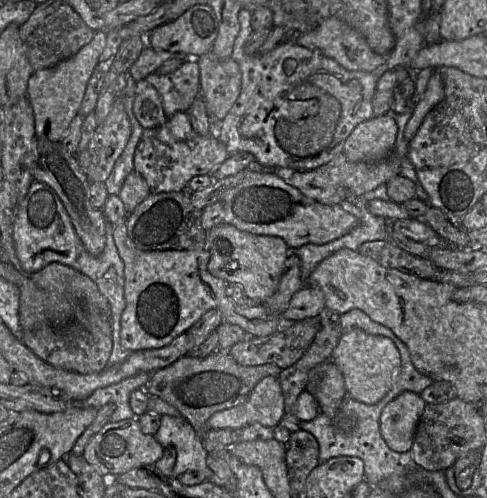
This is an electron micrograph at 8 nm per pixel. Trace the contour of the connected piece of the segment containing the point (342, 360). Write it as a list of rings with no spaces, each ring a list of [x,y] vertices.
[[[343,330],[339,333],[330,360],[339,369],[346,397],[362,403],[374,403],[385,392],[398,365],[395,347],[381,336],[369,335],[361,330]]]

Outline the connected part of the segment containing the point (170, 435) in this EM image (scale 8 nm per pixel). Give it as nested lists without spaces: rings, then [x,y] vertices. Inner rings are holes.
[[[163,415],[159,419],[154,439],[166,447],[173,447],[176,459],[170,476],[177,477],[181,473],[194,471],[199,473],[204,481],[209,481],[211,472],[206,465],[207,451],[204,449],[200,435],[181,416]]]

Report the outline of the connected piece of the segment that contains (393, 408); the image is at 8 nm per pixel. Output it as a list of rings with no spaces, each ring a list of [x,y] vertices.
[[[402,391],[381,406],[376,415],[376,432],[388,450],[406,452],[413,424],[425,404],[417,393]]]

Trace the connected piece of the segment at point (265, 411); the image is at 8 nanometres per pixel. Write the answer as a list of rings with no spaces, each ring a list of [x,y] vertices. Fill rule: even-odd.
[[[265,377],[254,386],[243,403],[214,413],[208,419],[206,429],[238,430],[248,423],[274,428],[283,416],[282,395],[275,377]]]

